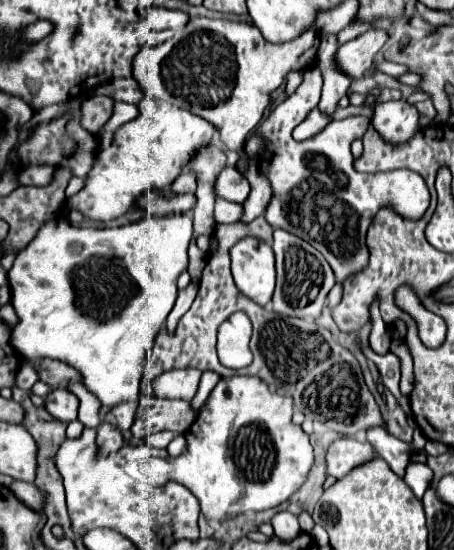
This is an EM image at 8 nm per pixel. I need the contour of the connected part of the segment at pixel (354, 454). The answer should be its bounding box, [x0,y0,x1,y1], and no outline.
[326,437,376,477]

